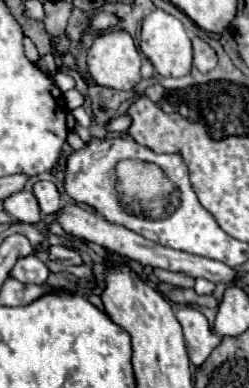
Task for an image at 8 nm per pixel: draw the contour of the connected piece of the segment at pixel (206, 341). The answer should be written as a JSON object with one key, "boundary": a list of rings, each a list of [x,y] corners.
{"boundary":[[[181,306],[175,312],[175,316],[183,328],[191,364],[199,368],[209,358],[209,354],[217,348],[221,338],[211,332],[207,318],[193,306]]]}

